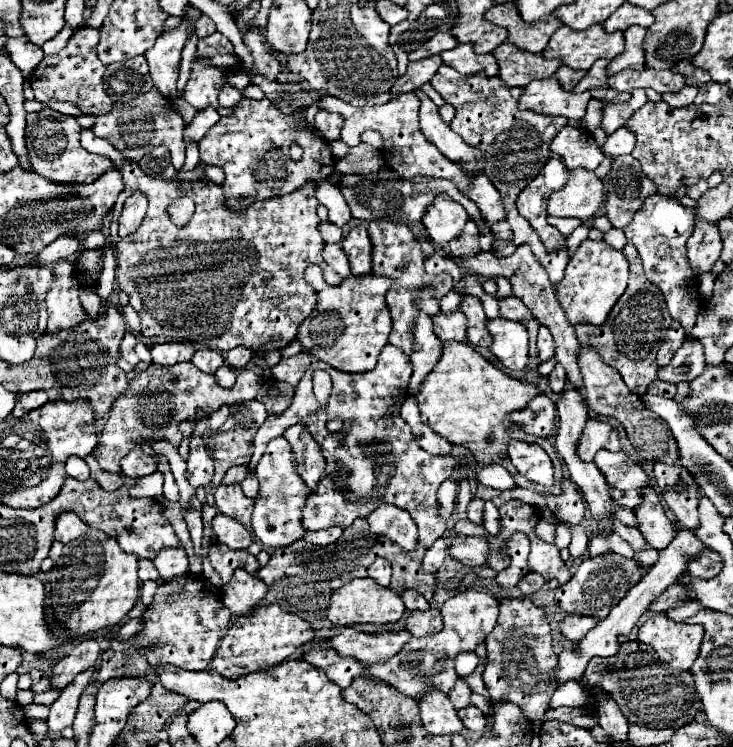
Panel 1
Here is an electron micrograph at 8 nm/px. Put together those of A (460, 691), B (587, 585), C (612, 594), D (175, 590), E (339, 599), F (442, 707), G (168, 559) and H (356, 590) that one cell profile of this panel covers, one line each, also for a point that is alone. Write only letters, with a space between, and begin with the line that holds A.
A
B C
D
E H
F
G

